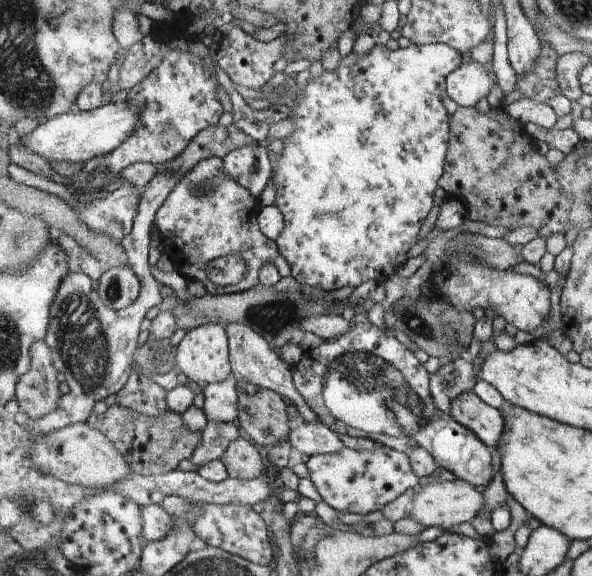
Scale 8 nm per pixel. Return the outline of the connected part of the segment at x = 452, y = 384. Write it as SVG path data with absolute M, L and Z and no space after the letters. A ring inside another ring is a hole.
M458 357L453 361L443 361L440 370L431 375L431 391L440 410L451 414L452 401L462 393L472 391L477 385L479 377L480 376L474 374L474 366L461 357Z

